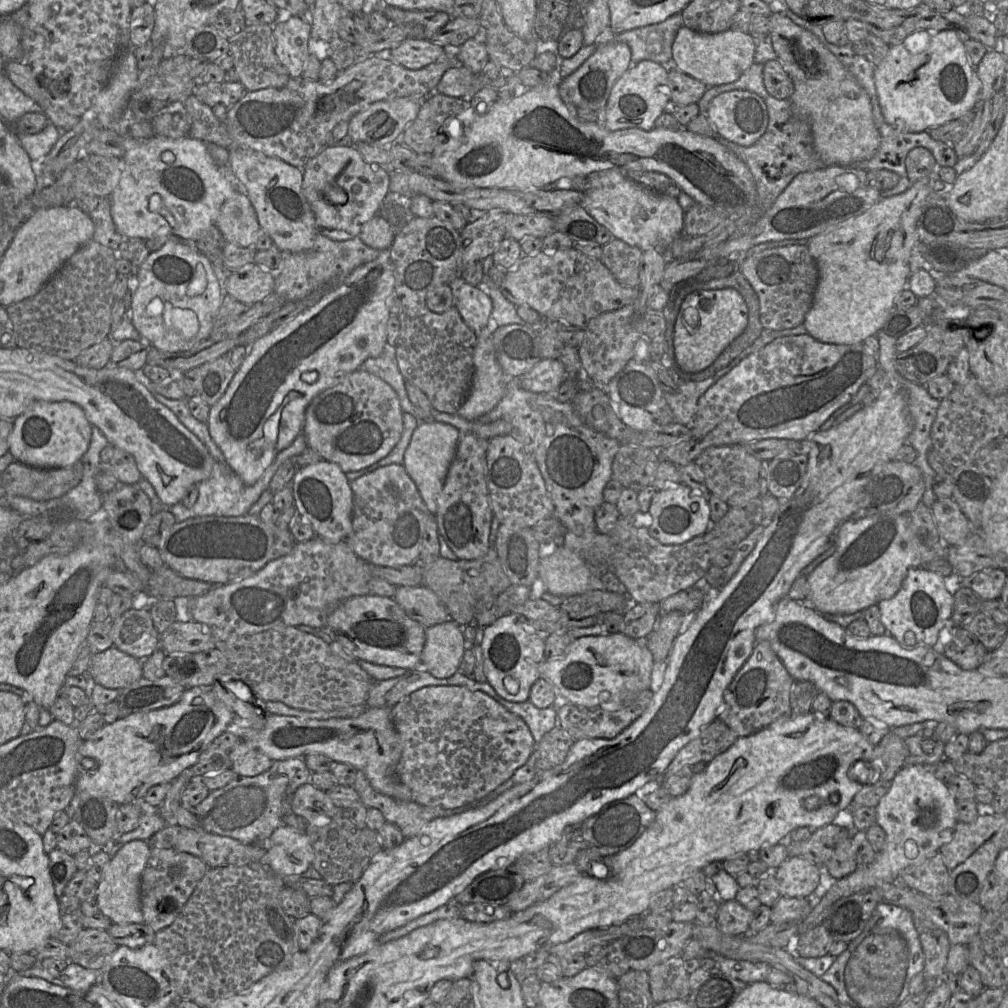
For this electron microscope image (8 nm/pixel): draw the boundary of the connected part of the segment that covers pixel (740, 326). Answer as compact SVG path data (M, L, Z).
M734 288L696 290L683 299L674 329L675 361L686 373L695 374L709 367L748 324L748 307Z

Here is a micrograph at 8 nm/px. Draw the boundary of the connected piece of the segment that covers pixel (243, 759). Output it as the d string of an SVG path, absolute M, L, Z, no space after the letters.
M240 741L228 754L232 762L231 770L242 777L257 776L267 771L273 763L272 759L244 741Z

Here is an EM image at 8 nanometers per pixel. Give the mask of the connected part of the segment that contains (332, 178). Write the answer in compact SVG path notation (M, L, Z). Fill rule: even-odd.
M353 145L327 146L302 168L302 187L316 221L317 231L336 241L359 236L364 223L379 213L389 192L390 173L376 163L366 162ZM341 187L347 193L347 202L335 205L325 197L325 189Z

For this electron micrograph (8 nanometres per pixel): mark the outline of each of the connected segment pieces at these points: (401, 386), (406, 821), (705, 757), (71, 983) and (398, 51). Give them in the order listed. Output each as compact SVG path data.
M386 343L381 355L368 358L359 369L374 374L388 383L398 395L402 411L418 419L418 408L411 403L407 395L405 379L398 368L395 346Z
M361 770L355 772L355 782L352 786L360 796L360 801L369 809L381 811L385 820L396 825L404 838L415 836L430 821L449 817L474 809L471 804L458 808L444 809L440 807L422 806L414 801L404 801L376 791Z
M716 719L701 731L700 735L685 745L674 757L659 781L663 786L663 779L676 774L684 766L692 766L698 762L710 763L717 755L725 752L738 739L737 734L723 721Z
M68 962L65 969L56 974L51 974L39 963L19 974L44 979L51 984L69 988L79 995L85 995L93 985L99 982L99 971L83 968L74 962Z
M415 38L405 39L389 52L393 62L412 70L434 63L441 55L445 55L444 48L439 44Z

